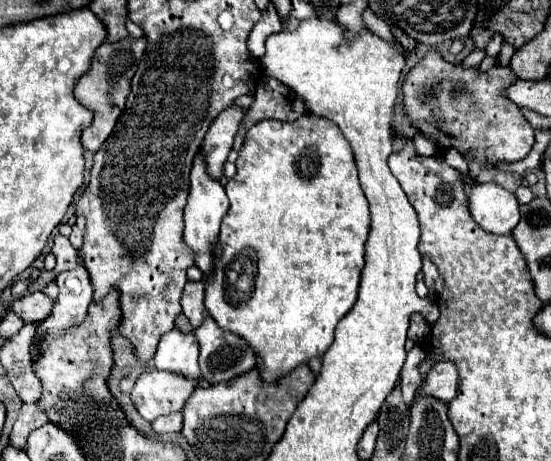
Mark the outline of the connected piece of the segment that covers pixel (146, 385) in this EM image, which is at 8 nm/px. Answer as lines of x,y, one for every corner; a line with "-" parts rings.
147,370
137,378
131,400
141,418
153,422
157,416
181,412
195,388
197,380
185,380
171,372

